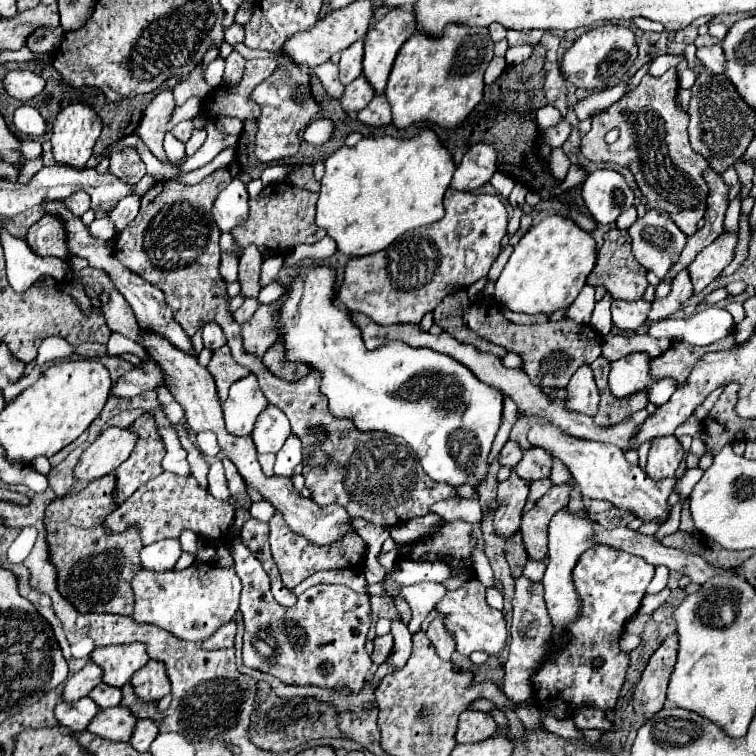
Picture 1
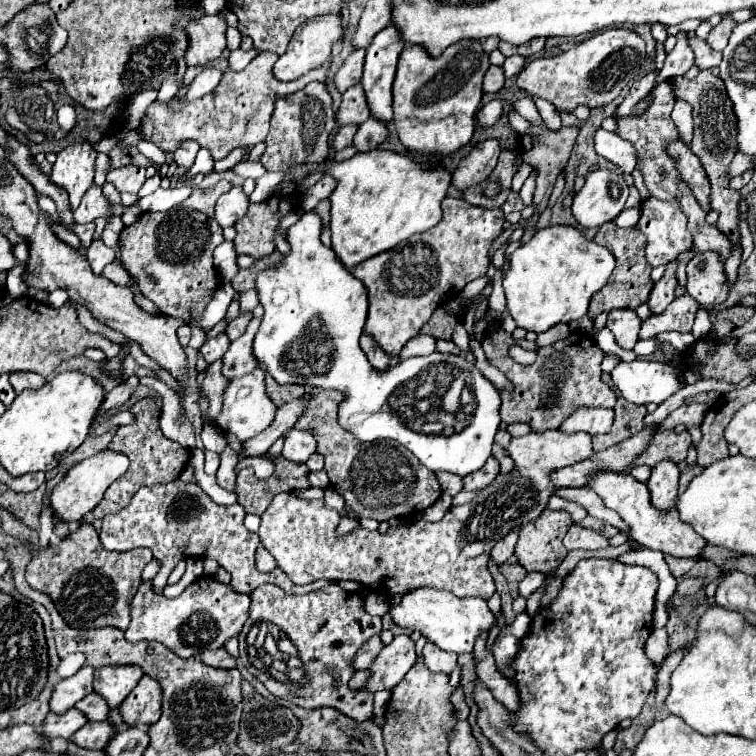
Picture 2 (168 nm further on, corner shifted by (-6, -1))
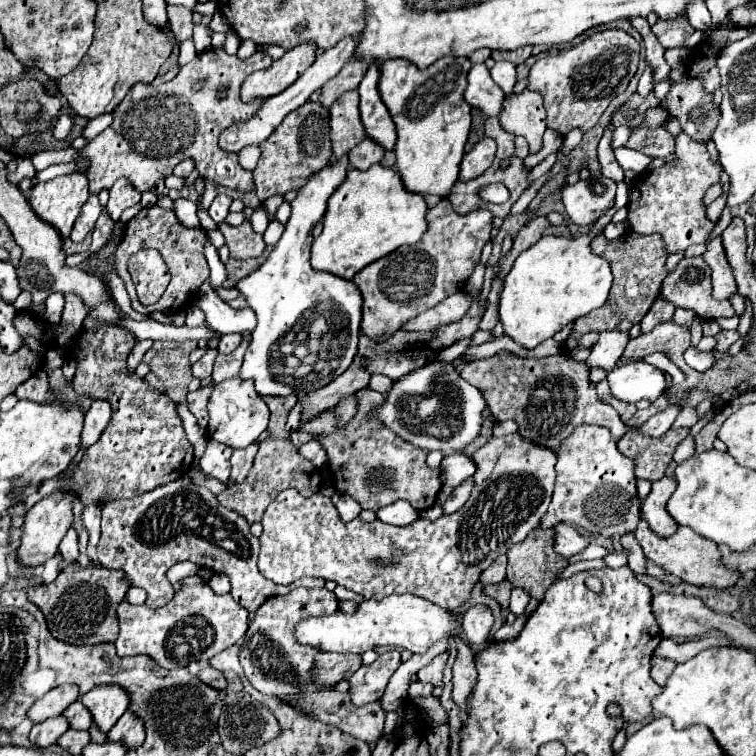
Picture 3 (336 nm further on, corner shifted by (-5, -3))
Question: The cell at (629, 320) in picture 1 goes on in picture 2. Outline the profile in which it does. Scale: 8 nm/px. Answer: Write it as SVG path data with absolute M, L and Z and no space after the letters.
M614 309L608 313L608 321L606 321L606 329L612 331L616 345L620 345L622 349L634 349L638 341L640 325L642 321L638 319L636 311L630 309Z

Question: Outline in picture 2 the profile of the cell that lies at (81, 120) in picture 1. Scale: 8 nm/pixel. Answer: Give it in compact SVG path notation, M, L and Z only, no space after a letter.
M88 141L74 143L58 153L58 161L50 173L50 181L68 191L70 209L74 211L80 205L80 199L88 191L94 179L94 159L96 151Z

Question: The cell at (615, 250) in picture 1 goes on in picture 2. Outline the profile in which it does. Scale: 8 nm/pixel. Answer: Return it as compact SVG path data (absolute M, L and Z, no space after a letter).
M614 223L602 225L598 229L598 233L592 239L594 243L606 247L612 251L612 255L616 257L616 269L612 271L606 287L596 293L590 301L590 309L588 309L588 317L594 319L600 313L608 313L612 309L636 309L638 305L648 301L648 295L654 287L654 281L650 279L650 271L652 267L648 265L646 257L644 257L644 249L646 249L646 237L644 233L640 233L638 227L630 227L630 229L620 229Z

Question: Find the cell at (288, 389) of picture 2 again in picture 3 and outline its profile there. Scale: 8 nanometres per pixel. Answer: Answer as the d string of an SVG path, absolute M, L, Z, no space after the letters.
M289 395L289 397L263 397L263 401L267 403L269 411L271 411L271 421L269 421L269 431L271 431L271 439L265 439L259 445L253 469L249 471L249 475L245 477L243 483L233 485L229 489L225 489L223 493L217 495L219 503L231 511L237 511L239 515L243 515L245 519L249 519L249 523L253 521L261 521L265 509L269 507L269 503L275 499L275 495L279 495L281 491L293 487L297 489L303 497L311 497L321 489L321 477L317 477L315 467L311 461L303 459L297 453L297 447L289 443L289 435L285 431L285 423L287 423L287 415L289 411L297 405L297 395Z

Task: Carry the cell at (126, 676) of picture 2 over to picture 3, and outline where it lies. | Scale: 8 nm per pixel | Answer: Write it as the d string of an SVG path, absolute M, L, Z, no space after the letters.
M115 683L93 687L81 695L81 703L91 711L93 721L99 725L99 729L107 733L129 707L129 693Z

